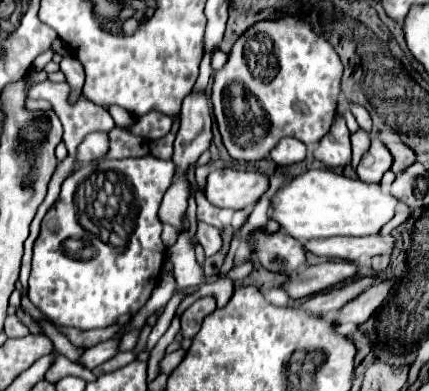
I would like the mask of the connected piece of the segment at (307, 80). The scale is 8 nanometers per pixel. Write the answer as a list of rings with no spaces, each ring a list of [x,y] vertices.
[[[282,17],[276,21],[260,21],[250,27],[232,47],[228,63],[214,75],[212,105],[222,143],[236,161],[262,161],[282,137],[296,137],[306,145],[314,145],[332,125],[336,101],[340,93],[342,63],[332,45],[312,31],[298,17]]]

